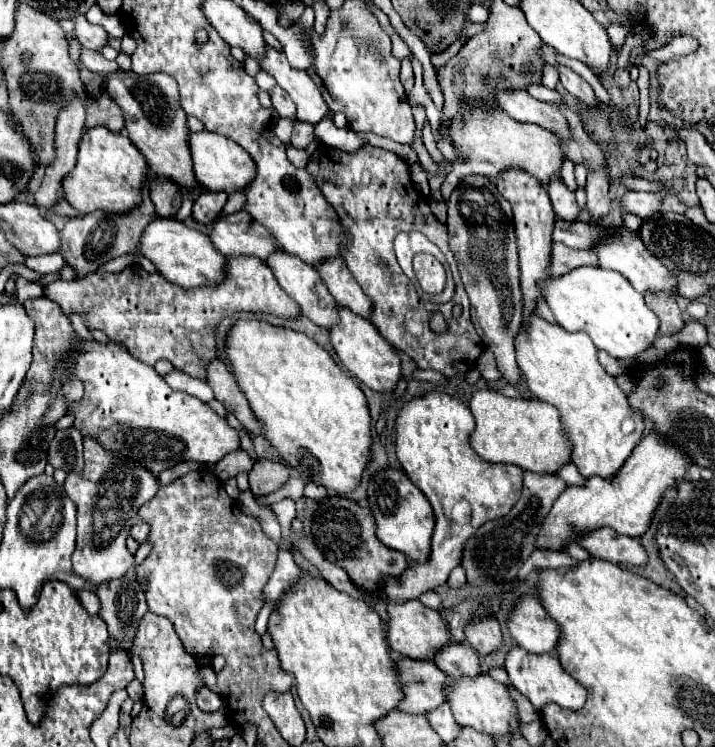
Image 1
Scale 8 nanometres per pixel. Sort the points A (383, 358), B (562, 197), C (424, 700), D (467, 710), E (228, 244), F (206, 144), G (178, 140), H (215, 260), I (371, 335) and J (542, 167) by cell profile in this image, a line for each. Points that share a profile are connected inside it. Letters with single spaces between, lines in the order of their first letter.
A I
B
C
D
E
F
G
H
J

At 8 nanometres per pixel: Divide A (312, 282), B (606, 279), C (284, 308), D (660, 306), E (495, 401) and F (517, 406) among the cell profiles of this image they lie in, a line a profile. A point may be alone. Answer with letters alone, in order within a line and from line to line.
A
B
C
D
E F

